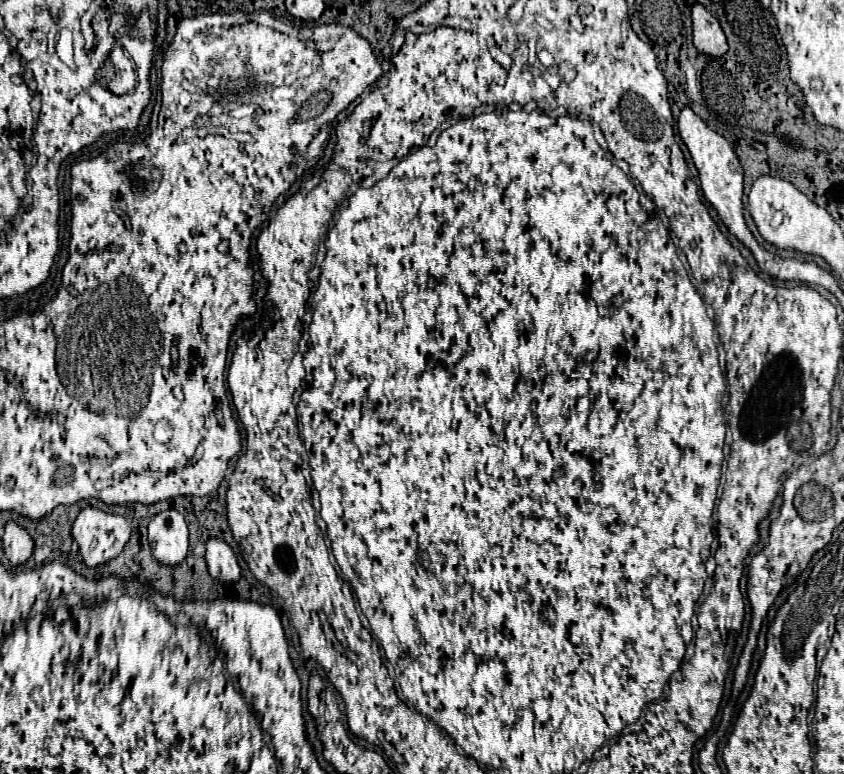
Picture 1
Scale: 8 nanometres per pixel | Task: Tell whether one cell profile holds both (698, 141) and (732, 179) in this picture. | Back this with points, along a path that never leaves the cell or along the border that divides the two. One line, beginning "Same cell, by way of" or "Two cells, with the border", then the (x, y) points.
Same cell, by way of (698, 155), (712, 162), (723, 168)

